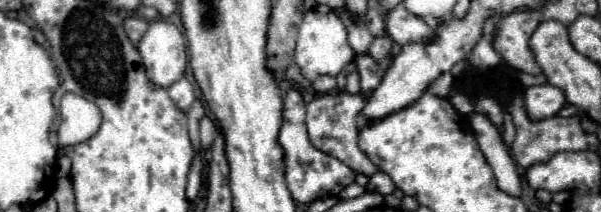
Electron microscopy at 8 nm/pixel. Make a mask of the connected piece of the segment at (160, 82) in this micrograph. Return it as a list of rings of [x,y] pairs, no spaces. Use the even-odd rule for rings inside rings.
[[[169,20],[151,22],[145,36],[139,40],[137,50],[153,86],[169,88],[183,78],[187,66],[185,36]]]

